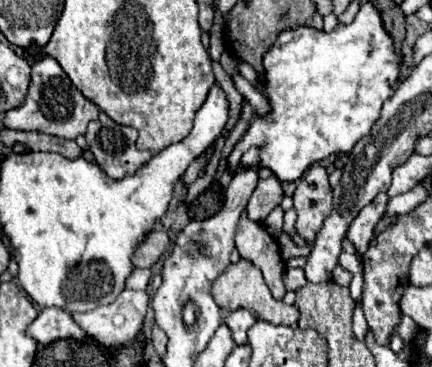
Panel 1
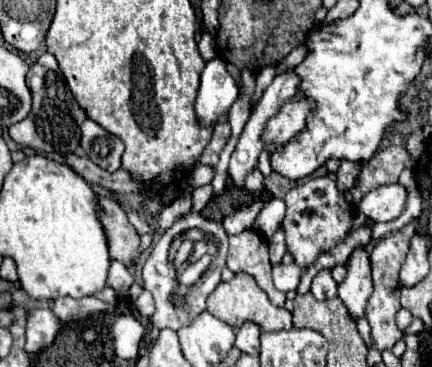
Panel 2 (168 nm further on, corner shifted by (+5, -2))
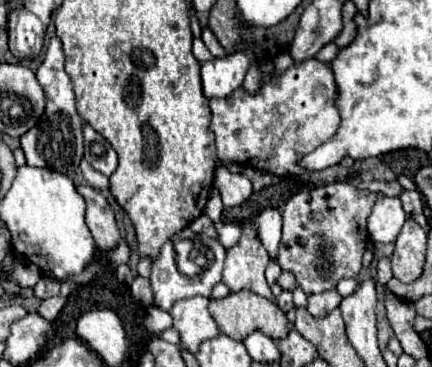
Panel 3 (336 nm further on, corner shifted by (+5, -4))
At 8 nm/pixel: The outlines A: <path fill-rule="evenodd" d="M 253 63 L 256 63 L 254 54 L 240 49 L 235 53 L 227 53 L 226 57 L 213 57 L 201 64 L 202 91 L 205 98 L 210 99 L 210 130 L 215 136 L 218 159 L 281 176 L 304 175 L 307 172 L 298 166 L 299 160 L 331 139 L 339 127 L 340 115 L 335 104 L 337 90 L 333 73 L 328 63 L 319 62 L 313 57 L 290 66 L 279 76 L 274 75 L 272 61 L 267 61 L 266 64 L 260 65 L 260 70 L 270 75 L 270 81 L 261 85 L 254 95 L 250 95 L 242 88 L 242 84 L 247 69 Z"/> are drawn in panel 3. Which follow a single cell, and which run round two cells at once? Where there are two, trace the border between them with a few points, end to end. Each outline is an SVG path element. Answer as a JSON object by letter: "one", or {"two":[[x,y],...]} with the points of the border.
{"A":{"two":[[241,87],[239,86],[229,95],[210,99]]}}

